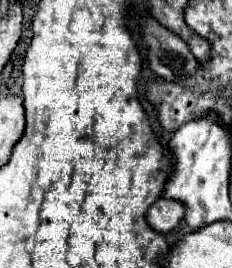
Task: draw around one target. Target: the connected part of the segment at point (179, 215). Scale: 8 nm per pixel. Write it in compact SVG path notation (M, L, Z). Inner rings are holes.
M160 198L158 202L154 202L154 206L150 206L148 222L150 226L154 226L154 230L166 234L184 220L184 214L186 206L182 202L172 198Z

